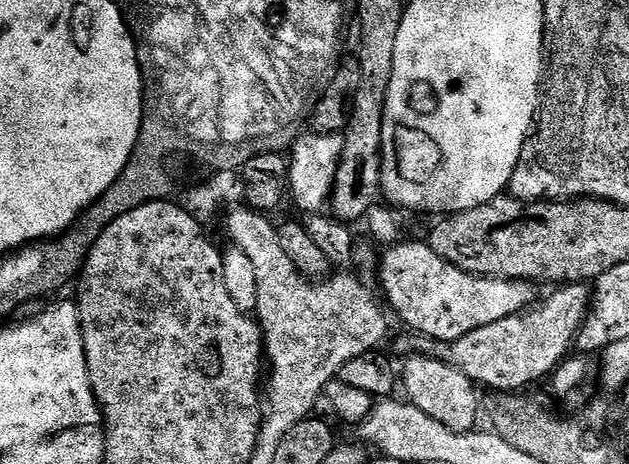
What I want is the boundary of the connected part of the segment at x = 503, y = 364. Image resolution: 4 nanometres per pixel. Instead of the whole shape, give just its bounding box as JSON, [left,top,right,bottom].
[395,283,593,393]

